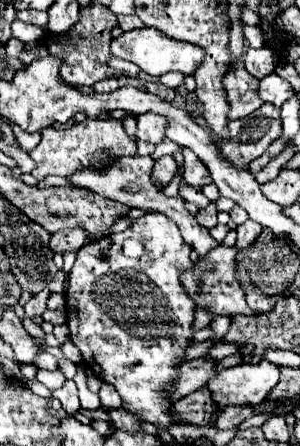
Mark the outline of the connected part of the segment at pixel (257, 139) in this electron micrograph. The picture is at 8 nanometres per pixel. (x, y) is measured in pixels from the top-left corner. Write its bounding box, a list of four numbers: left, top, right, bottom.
[218,103,282,171]

